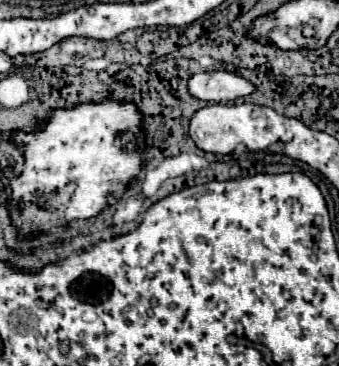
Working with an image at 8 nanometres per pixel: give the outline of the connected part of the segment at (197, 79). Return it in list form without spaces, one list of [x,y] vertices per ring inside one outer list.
[[[198,72],[188,78],[186,86],[194,98],[222,104],[254,92],[254,84],[232,72]]]

